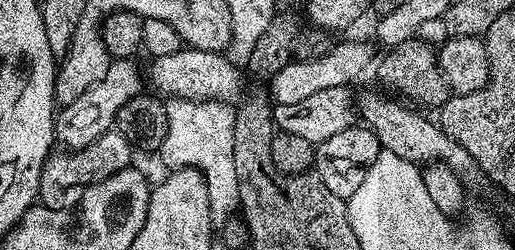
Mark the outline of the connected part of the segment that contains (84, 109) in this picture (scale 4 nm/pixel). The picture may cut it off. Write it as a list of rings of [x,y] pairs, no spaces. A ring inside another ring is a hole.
[[[113,60],[110,68],[106,68],[106,76],[98,80],[98,84],[90,84],[78,100],[74,100],[70,105],[63,107],[56,116],[56,128],[54,138],[60,142],[65,151],[84,150],[94,140],[98,140],[105,132],[113,129],[116,125],[116,114],[136,94],[141,93],[140,78],[142,82],[142,70],[136,67],[137,63],[132,60]]]

